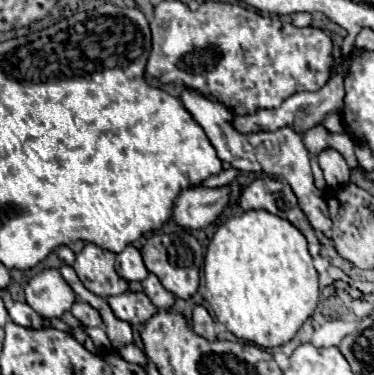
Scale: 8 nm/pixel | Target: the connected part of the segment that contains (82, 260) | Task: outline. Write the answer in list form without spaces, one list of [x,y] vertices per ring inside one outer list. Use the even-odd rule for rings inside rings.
[[[86,244],[76,256],[74,270],[90,292],[102,298],[122,294],[128,290],[128,282],[118,276],[114,258],[116,254],[112,254],[110,250],[104,250],[96,244]]]

